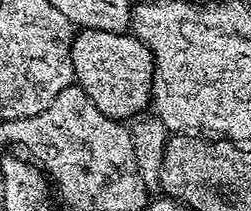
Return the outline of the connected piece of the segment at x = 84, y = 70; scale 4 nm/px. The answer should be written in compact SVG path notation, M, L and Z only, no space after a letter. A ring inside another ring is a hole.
M79 30L72 45L72 69L77 86L92 97L96 109L119 121L141 116L152 103L154 54L133 33Z

